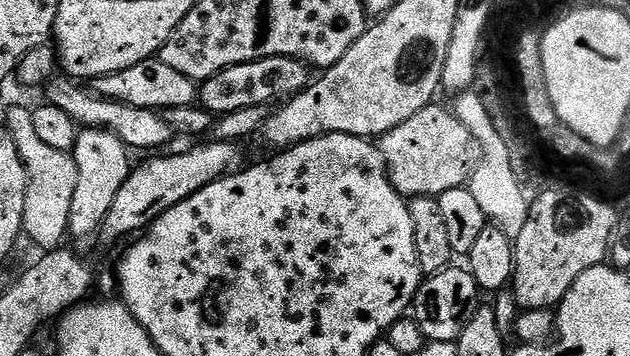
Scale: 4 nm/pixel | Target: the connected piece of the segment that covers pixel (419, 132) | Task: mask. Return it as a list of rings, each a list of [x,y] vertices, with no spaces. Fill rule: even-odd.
[[[440,103],[423,107],[423,111],[419,111],[419,115],[411,115],[407,123],[399,123],[399,127],[384,133],[379,138],[379,148],[385,160],[390,183],[395,187],[395,191],[406,199],[438,198],[443,195],[443,191],[462,188],[472,177],[479,156],[479,142],[473,138],[469,128],[459,120],[452,108],[444,109]]]

